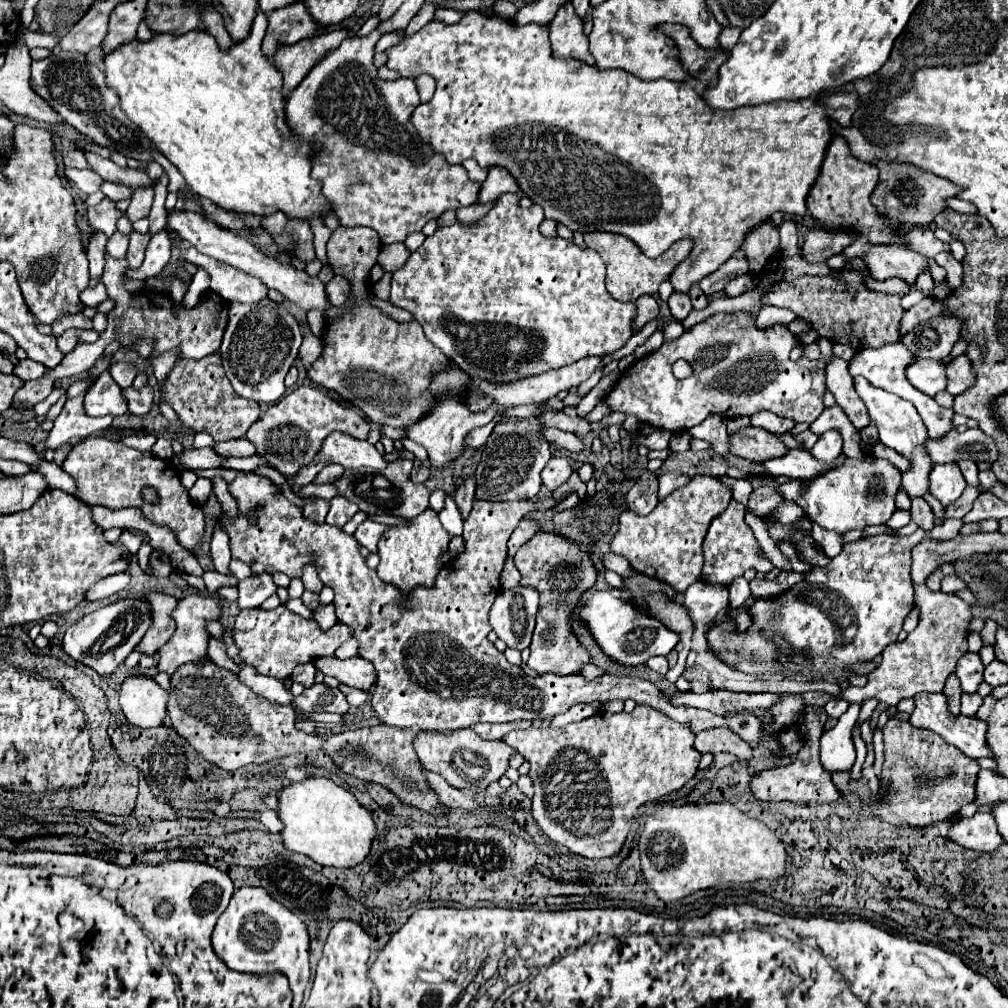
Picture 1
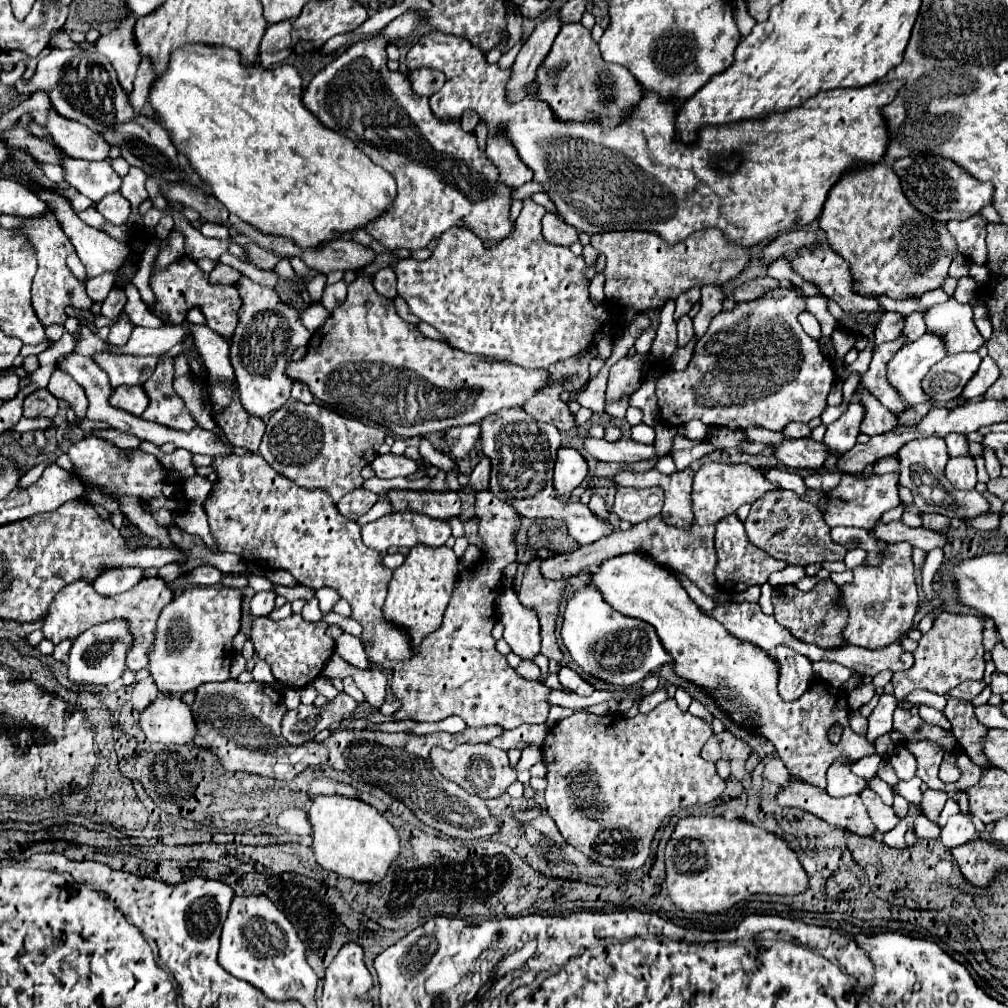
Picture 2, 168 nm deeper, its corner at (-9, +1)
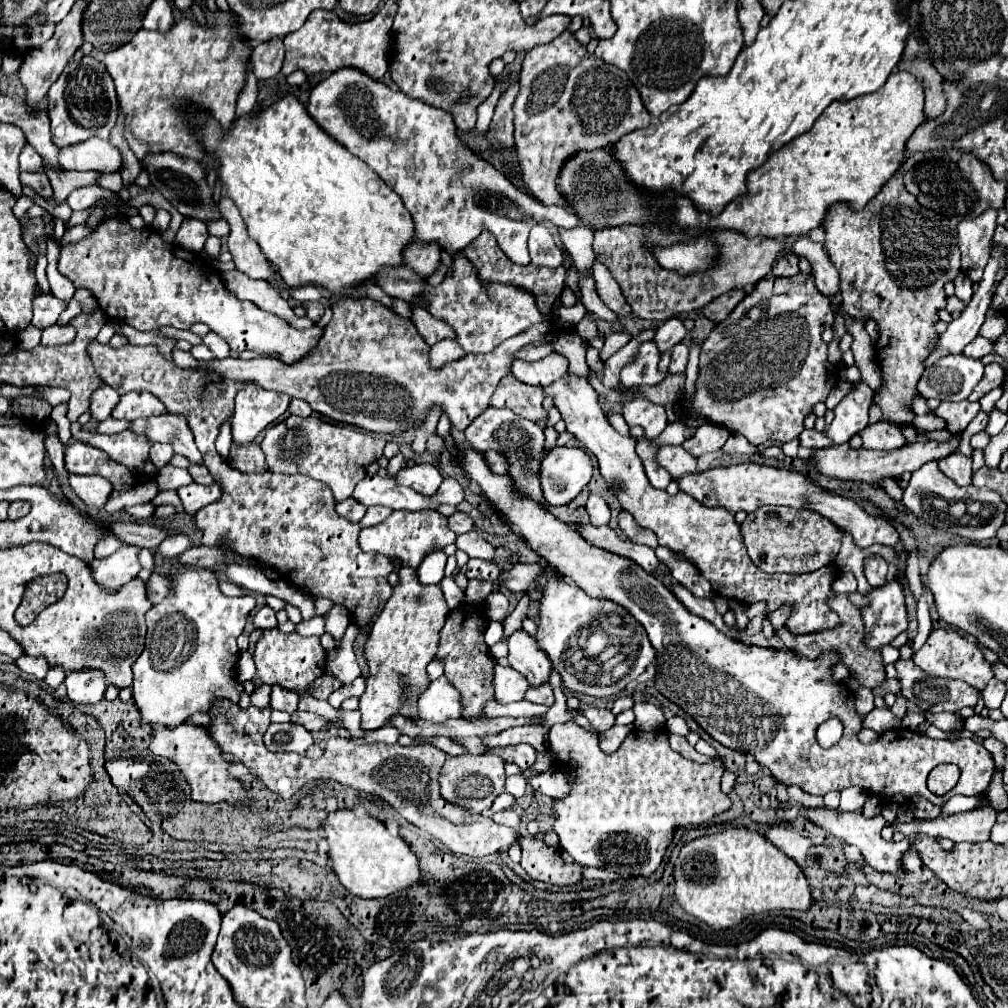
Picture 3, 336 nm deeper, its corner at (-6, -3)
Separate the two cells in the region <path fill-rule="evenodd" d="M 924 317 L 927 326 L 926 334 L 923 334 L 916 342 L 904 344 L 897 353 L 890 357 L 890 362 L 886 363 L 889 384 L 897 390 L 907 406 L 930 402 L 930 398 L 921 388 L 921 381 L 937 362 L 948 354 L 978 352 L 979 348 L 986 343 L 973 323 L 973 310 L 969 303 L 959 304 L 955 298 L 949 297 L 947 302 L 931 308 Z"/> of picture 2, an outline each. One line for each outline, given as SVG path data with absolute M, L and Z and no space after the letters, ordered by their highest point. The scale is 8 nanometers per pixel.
M953 297L931 308L924 315L927 332L944 339L948 354L978 352L986 343L973 323L973 310L969 303L959 304Z
M926 332L916 342L904 344L886 363L890 386L897 390L907 406L928 403L921 381L937 362L948 356L946 343L941 336Z

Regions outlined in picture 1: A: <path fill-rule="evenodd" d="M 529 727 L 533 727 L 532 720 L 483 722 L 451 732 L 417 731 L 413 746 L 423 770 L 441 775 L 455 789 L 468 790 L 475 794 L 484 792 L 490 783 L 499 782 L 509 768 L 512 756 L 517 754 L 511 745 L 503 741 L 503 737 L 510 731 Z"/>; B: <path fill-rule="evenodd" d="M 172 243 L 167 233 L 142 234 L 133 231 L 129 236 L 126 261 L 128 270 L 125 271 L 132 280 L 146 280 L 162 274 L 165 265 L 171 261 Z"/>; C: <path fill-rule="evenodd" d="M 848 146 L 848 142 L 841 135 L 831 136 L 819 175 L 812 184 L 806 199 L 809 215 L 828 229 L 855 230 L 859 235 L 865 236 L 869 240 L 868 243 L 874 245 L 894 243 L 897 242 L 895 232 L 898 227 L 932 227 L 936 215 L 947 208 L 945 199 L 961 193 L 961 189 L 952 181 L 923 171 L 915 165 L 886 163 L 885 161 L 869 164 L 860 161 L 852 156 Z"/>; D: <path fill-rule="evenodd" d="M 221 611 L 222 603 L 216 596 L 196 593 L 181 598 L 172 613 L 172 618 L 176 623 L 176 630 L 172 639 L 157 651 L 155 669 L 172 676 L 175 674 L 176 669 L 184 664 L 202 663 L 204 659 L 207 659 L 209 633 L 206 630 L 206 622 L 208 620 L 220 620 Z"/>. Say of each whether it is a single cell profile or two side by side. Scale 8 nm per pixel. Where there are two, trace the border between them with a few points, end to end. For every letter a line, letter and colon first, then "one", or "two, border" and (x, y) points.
A: two, border (471, 727), (484, 738), (502, 739)
B: two, border (151, 237), (145, 246), (144, 258), (140, 266), (134, 269), (128, 268)
C: two, border (875, 164), (877, 183), (870, 195), (870, 201), (883, 217), (897, 227)
D: one

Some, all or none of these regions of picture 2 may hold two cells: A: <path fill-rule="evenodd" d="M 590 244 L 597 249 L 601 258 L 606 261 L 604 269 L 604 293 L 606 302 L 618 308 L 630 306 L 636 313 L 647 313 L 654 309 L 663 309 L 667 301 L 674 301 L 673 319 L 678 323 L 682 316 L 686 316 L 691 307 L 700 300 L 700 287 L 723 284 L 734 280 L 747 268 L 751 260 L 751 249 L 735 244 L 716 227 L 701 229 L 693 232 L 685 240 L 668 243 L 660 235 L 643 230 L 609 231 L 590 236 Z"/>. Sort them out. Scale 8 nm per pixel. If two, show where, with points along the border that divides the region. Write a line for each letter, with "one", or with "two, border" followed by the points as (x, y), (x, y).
A: two, border (699, 287), (697, 285), (690, 287), (673, 300)

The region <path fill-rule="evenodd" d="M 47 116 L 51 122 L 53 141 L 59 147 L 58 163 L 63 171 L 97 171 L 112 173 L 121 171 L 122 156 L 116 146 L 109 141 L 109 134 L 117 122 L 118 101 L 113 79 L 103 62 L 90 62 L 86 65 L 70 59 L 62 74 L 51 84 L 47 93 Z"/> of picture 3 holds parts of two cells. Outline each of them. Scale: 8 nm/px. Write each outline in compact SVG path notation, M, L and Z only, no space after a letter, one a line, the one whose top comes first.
M70 59L62 69L62 74L51 84L46 99L53 141L59 149L94 136L109 139L111 130L115 128L119 110L117 93L103 62L94 60L86 65Z
M96 136L59 149L58 163L63 171L121 171L122 156L109 139Z

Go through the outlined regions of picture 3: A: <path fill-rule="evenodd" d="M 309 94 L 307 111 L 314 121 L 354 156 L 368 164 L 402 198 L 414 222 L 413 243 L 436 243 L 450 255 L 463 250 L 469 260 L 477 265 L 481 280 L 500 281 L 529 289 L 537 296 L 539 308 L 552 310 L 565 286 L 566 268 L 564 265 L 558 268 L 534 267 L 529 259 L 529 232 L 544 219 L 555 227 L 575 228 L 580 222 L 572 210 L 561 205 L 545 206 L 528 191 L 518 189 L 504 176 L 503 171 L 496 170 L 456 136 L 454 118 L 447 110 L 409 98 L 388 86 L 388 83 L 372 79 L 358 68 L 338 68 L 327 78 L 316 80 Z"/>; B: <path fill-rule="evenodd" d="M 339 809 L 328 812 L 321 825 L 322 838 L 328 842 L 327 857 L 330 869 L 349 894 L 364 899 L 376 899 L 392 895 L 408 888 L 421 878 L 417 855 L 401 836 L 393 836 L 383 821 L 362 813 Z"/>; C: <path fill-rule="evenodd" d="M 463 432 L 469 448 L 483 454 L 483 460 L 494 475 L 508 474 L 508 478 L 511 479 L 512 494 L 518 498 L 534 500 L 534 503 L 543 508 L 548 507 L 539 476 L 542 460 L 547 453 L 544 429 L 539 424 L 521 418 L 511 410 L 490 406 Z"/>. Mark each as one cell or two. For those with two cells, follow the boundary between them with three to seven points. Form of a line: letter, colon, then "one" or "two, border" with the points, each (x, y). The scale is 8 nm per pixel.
A: two, border (462, 249), (487, 230), (497, 245), (515, 263), (526, 265), (529, 261)
B: one
C: two, border (483, 455), (487, 450), (495, 450), (505, 460), (508, 473)

